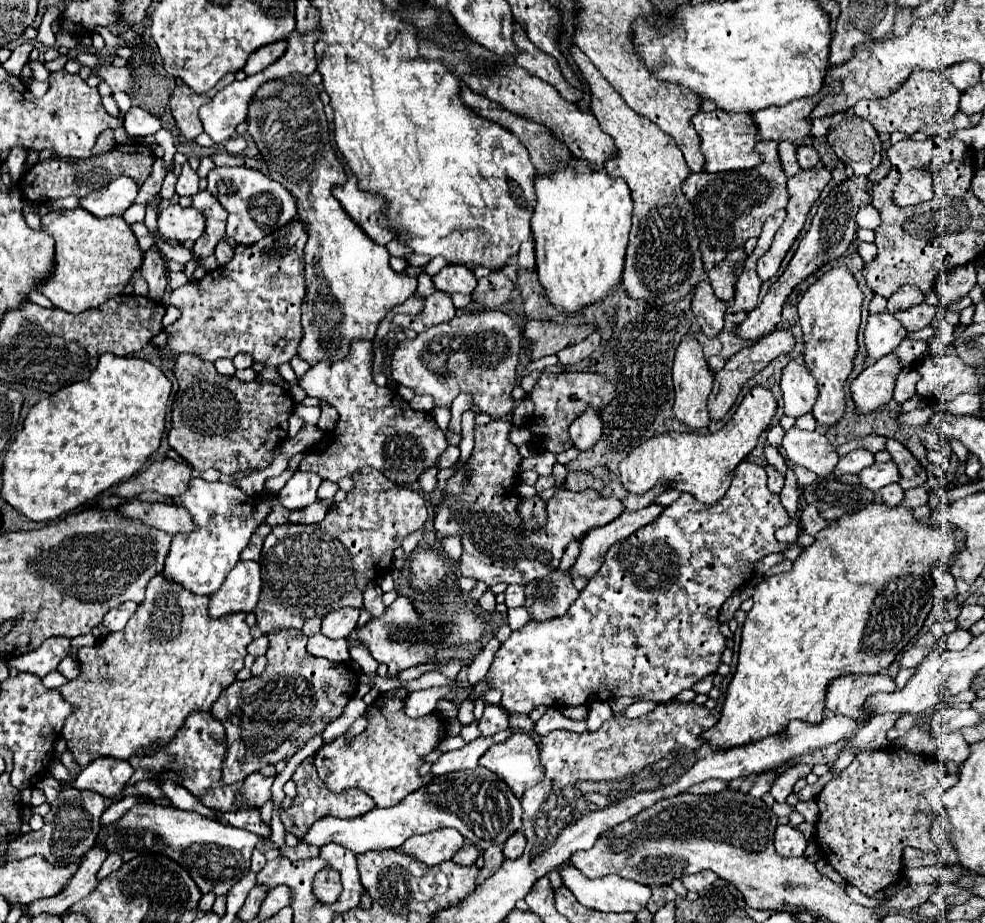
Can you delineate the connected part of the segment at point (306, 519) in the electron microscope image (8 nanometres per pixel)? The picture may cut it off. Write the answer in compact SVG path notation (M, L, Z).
M316 501L310 507L304 507L302 511L292 511L290 523L320 523L326 513L328 513L328 507Z

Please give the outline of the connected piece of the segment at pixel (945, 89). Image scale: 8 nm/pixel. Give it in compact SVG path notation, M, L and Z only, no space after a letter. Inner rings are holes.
M914 71L908 77L908 81L902 85L900 91L894 91L884 99L860 101L854 107L854 111L856 111L858 117L870 121L872 127L878 133L902 131L904 135L912 135L912 133L920 131L922 125L950 121L952 115L958 111L960 95L962 93L946 77L942 77L940 73L936 73L936 71Z

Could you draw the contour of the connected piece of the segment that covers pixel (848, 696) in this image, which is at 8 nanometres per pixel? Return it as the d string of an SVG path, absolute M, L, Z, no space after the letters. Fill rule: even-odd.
M886 673L872 675L842 675L836 677L826 691L826 713L846 715L846 717L862 717L862 703L868 695L878 691L894 691L896 683Z

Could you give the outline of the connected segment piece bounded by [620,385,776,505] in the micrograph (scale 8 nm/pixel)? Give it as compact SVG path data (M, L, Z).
M756 385L742 399L732 419L716 433L662 433L626 455L620 463L620 481L630 493L646 493L658 483L676 483L676 489L694 495L698 501L716 503L732 481L734 467L756 447L758 435L770 425L776 413L776 399L770 389Z

